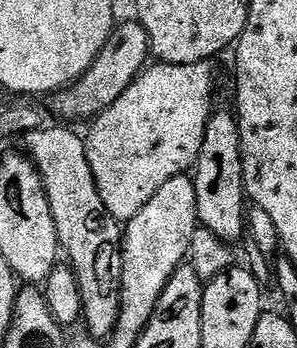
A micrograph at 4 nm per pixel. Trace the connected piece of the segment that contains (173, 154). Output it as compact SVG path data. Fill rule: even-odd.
M210 62L196 64L150 64L135 78L134 83L112 104L93 119L90 134L85 135L88 164L92 164L92 176L100 192L103 204L119 223L130 221L160 187L176 176L186 174L200 156L200 144L204 144L204 132L215 109L214 70Z

